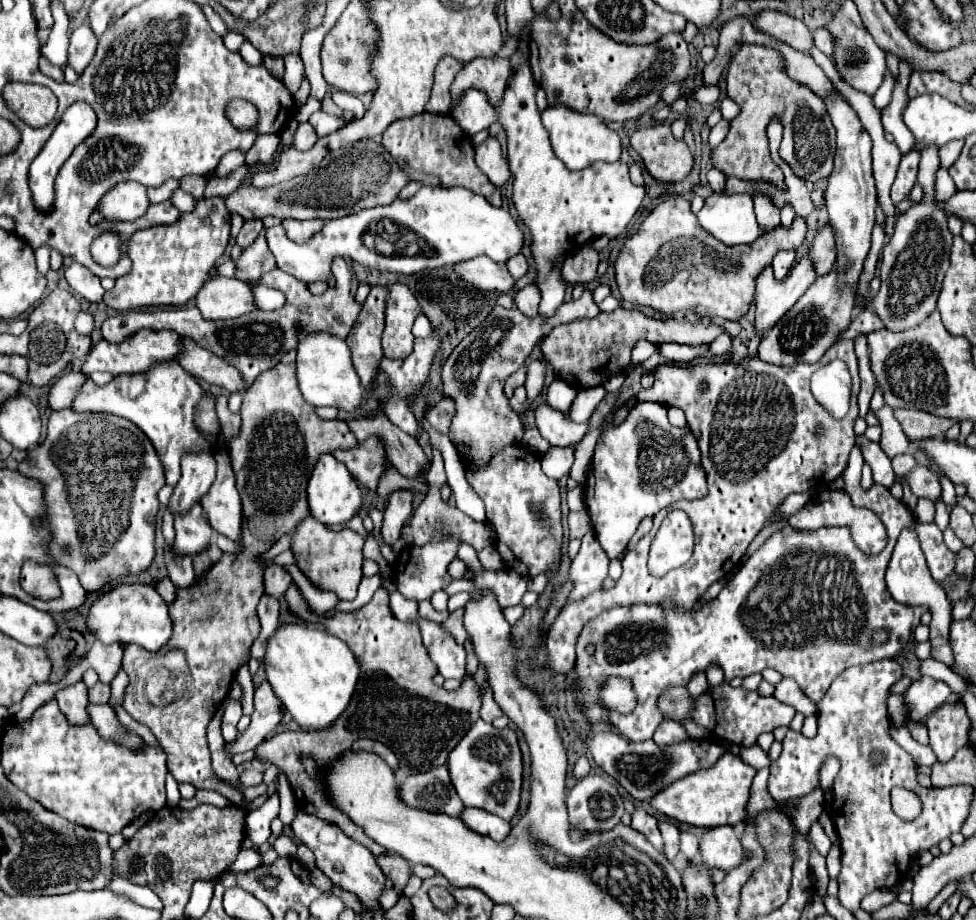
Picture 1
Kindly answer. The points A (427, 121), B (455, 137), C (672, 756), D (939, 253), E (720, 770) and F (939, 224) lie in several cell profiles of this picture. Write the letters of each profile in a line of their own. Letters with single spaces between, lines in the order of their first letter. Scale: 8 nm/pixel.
A B
C
D F
E

